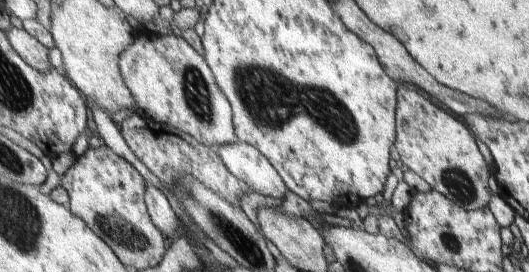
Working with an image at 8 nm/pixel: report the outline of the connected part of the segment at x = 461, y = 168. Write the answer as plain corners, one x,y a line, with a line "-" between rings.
399,85
398,89
398,110
397,110
397,130
398,138
394,144
401,163
424,179
432,189
445,194
452,202
457,202
462,208
469,211
490,208
490,196
492,192
488,186
488,180
492,172
488,170
488,164
478,148
473,131
464,125
462,120
440,108
438,104
432,102
432,98
426,98
414,88
406,88

